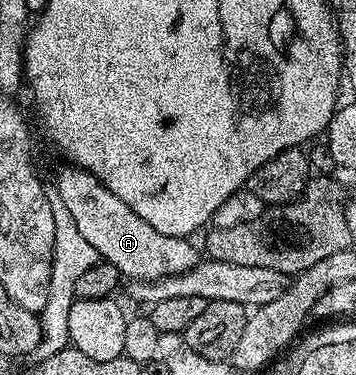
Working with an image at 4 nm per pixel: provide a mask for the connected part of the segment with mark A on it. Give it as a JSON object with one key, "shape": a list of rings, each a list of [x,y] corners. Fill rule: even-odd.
{"shape":[[[73,164],[63,165],[56,178],[57,201],[68,209],[77,231],[91,244],[99,257],[115,264],[125,279],[153,281],[186,273],[200,261],[200,255],[187,238],[166,236],[136,215],[120,196],[113,195],[94,174]]]}

